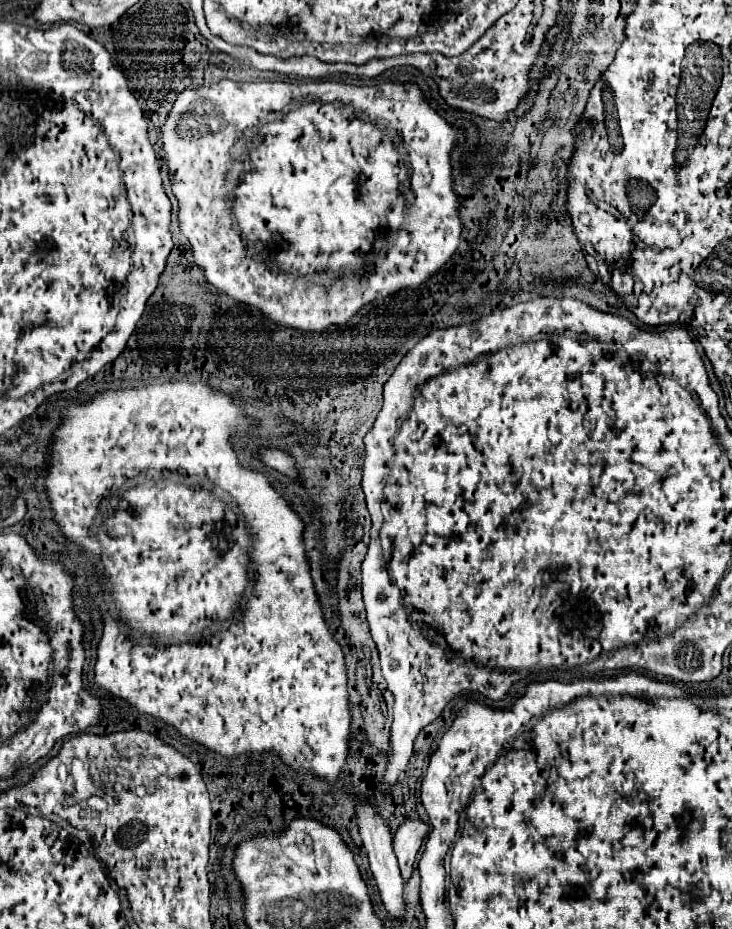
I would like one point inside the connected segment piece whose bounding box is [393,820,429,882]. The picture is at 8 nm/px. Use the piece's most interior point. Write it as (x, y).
(408, 840)

